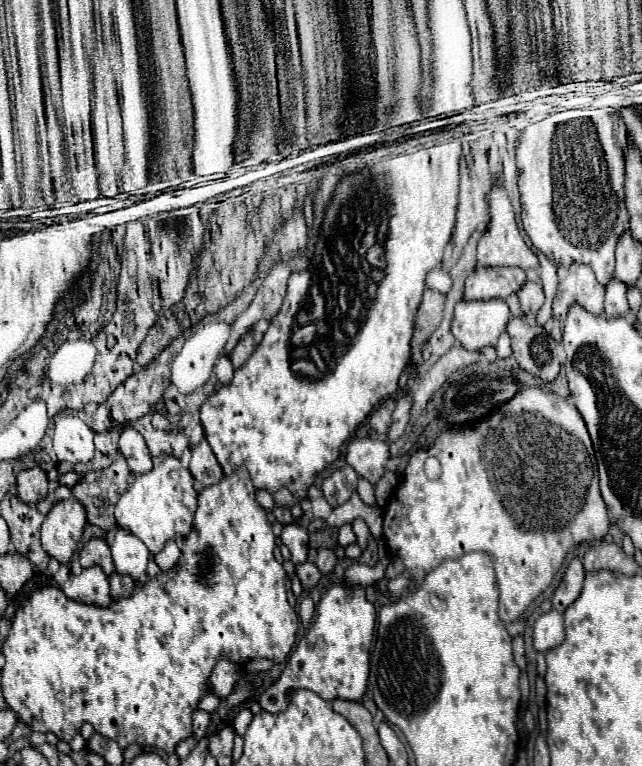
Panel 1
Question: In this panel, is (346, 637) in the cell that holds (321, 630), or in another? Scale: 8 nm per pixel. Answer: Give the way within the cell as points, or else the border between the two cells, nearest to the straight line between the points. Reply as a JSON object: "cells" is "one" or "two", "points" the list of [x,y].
{"cells":"one","points":[[333,635]]}

